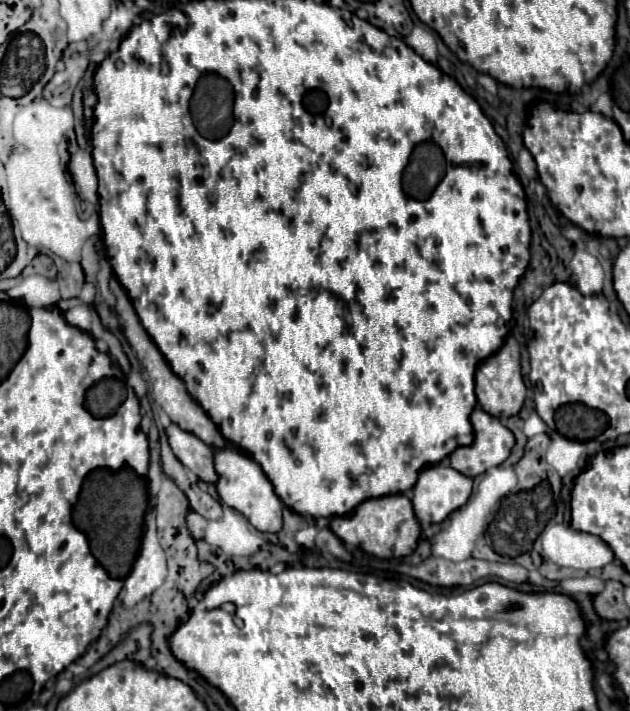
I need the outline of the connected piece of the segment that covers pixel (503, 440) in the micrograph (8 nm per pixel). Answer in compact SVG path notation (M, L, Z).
M479 406L471 412L471 424L475 430L475 442L457 448L449 456L449 466L469 478L475 478L485 470L499 466L509 456L515 438L497 418L485 414Z

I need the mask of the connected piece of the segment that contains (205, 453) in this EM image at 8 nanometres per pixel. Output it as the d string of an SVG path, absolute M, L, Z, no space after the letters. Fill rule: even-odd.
M177 424L167 428L169 444L173 454L179 458L183 466L187 466L193 474L197 474L205 482L217 482L217 474L213 470L213 448L199 440L195 434L181 430Z

